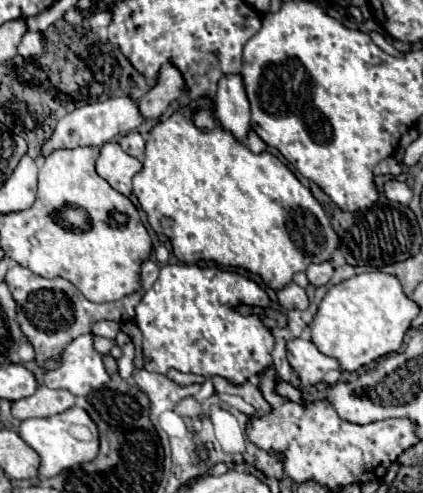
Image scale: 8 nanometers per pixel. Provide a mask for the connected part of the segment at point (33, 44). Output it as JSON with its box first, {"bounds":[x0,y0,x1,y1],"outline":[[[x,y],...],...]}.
{"bounds":[18,32,44,58],"outline":[[[26,32],[20,46],[18,54],[24,58],[38,58],[44,54],[44,34],[42,32]]]}

